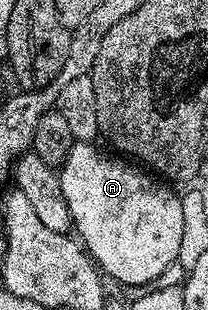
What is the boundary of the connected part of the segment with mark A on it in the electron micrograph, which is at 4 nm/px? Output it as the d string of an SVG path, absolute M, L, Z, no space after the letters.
M74 141L65 165L60 167L61 191L67 200L67 208L75 223L76 233L88 255L106 275L125 286L145 288L153 282L169 265L174 265L179 256L179 243L183 241L183 204L178 191L168 190L161 180L153 182L154 175L122 160L108 158L101 150L96 150L93 142Z

